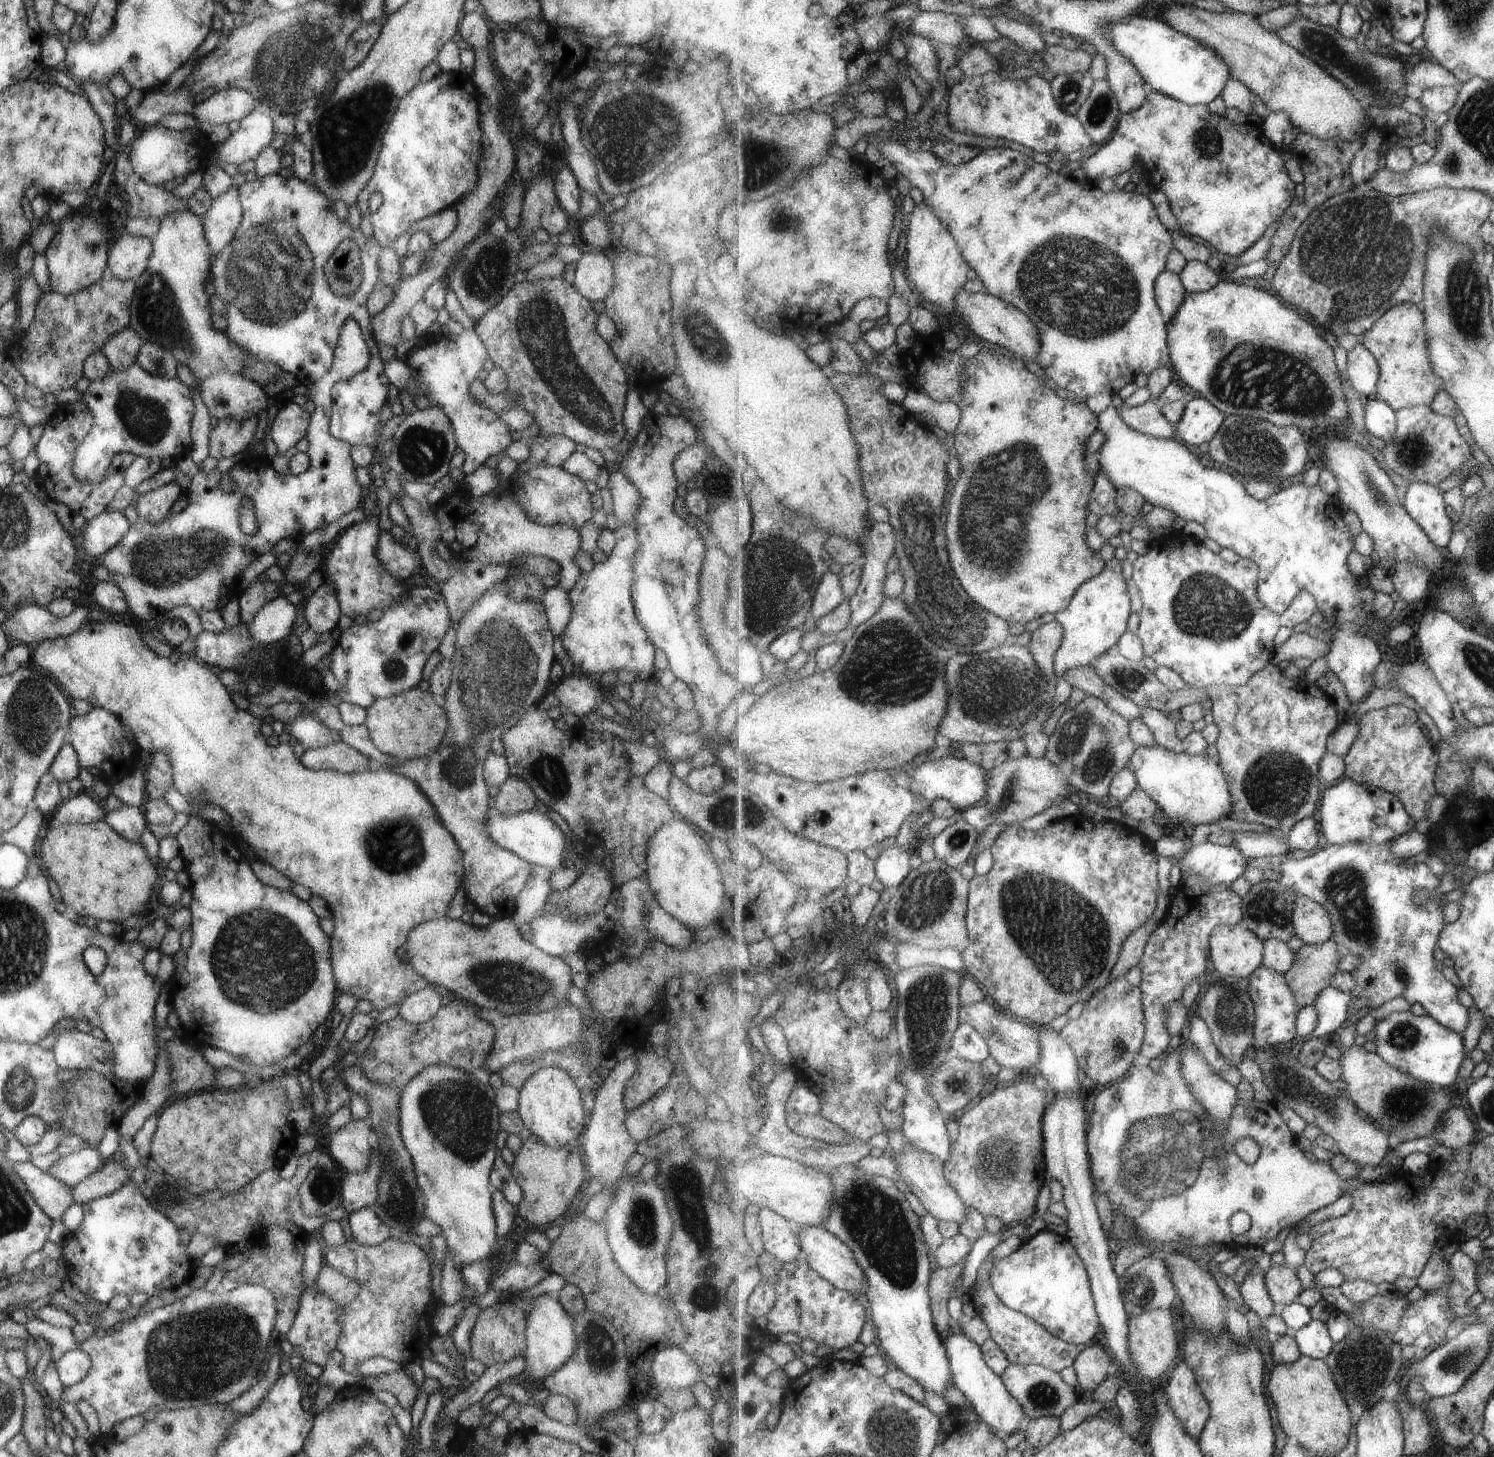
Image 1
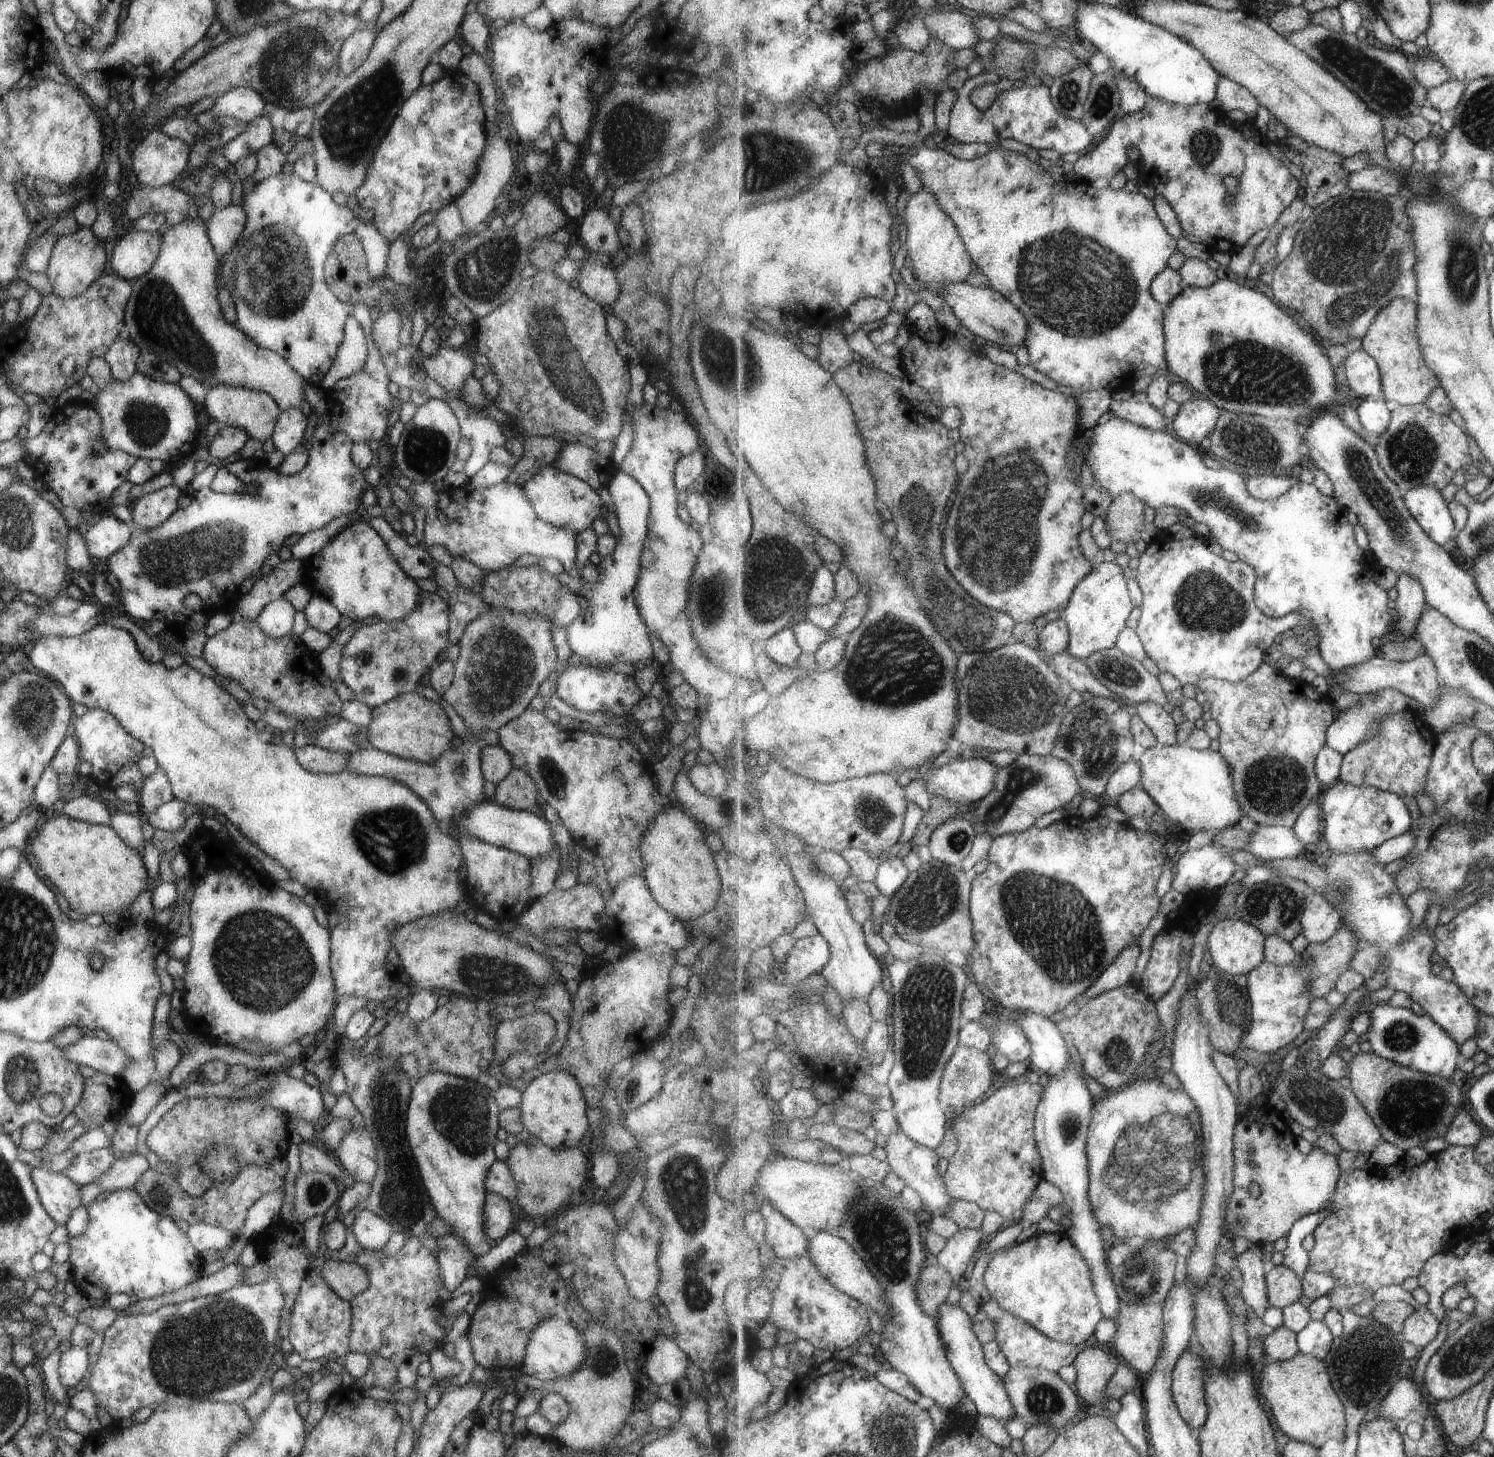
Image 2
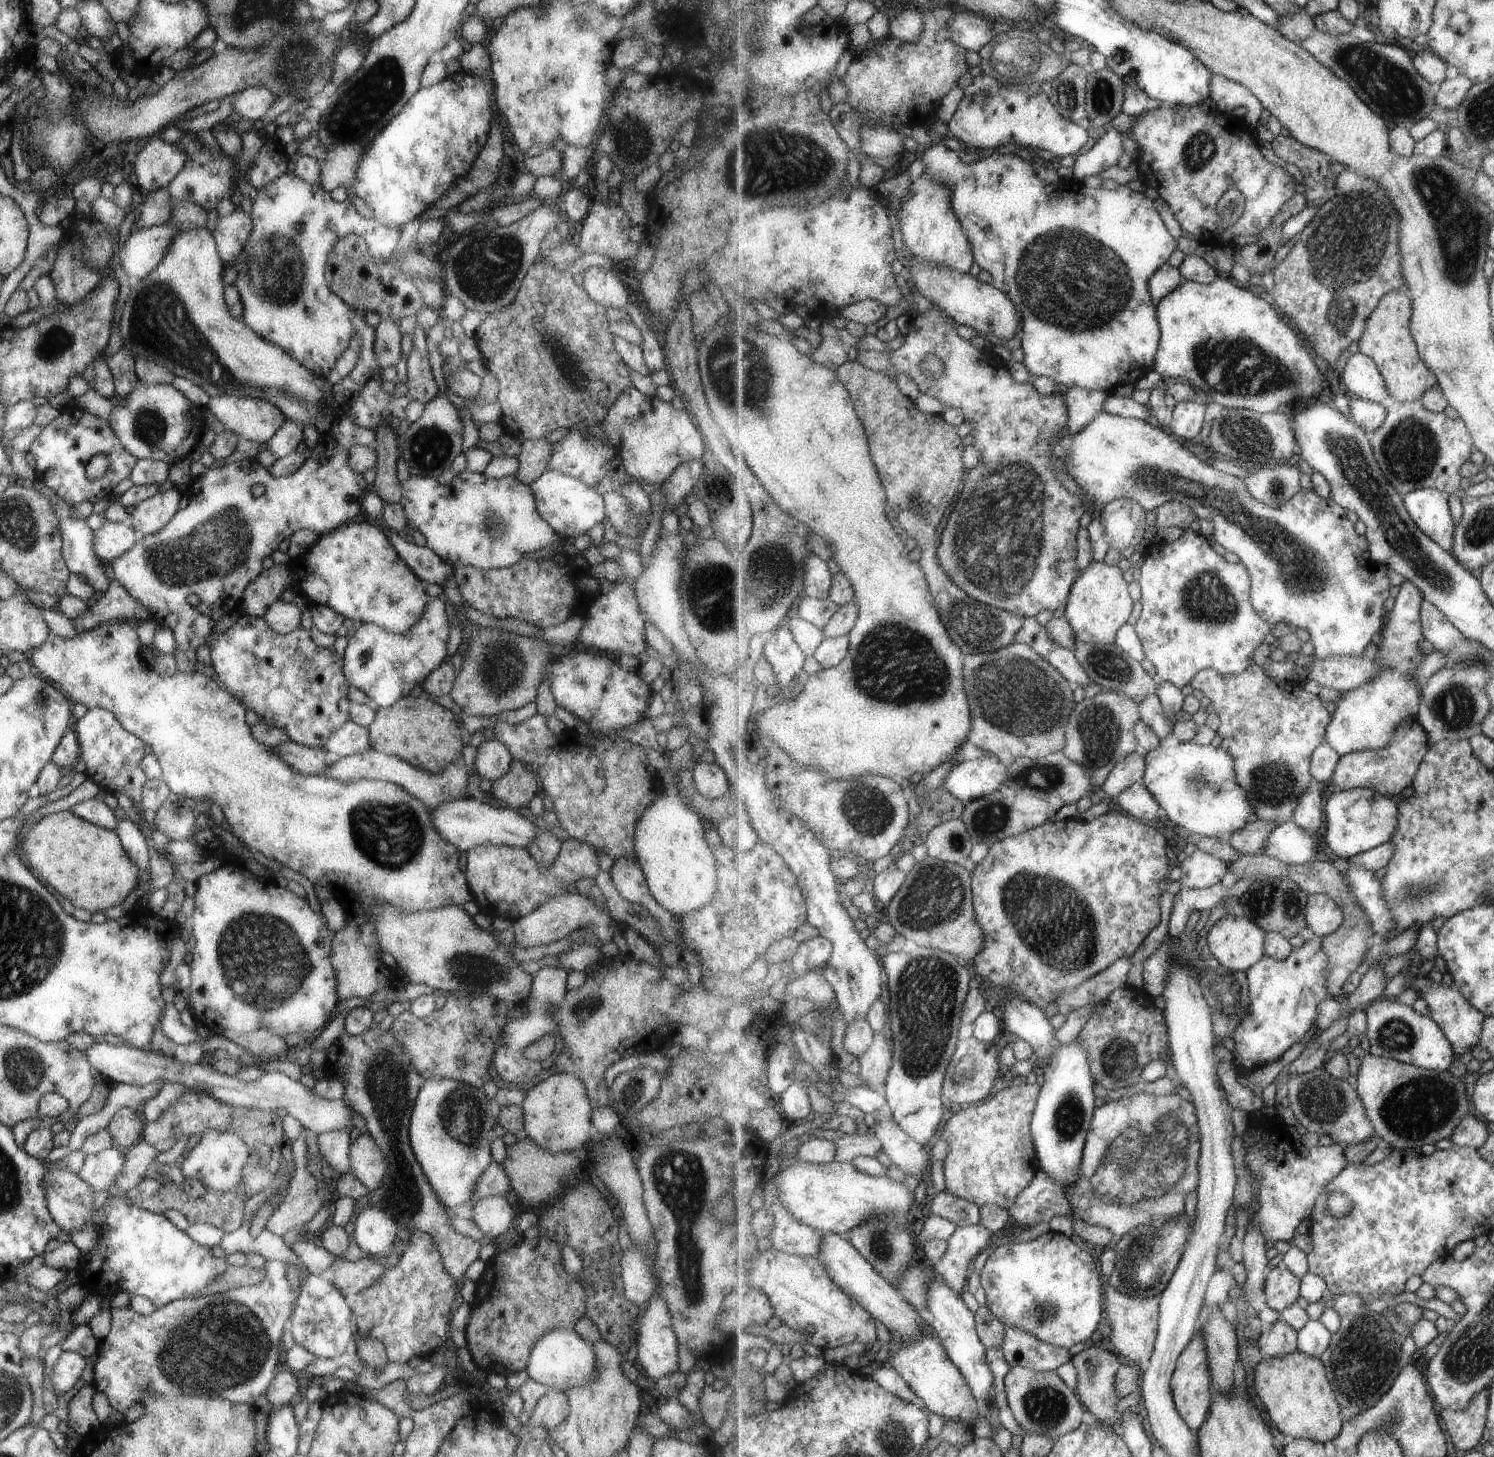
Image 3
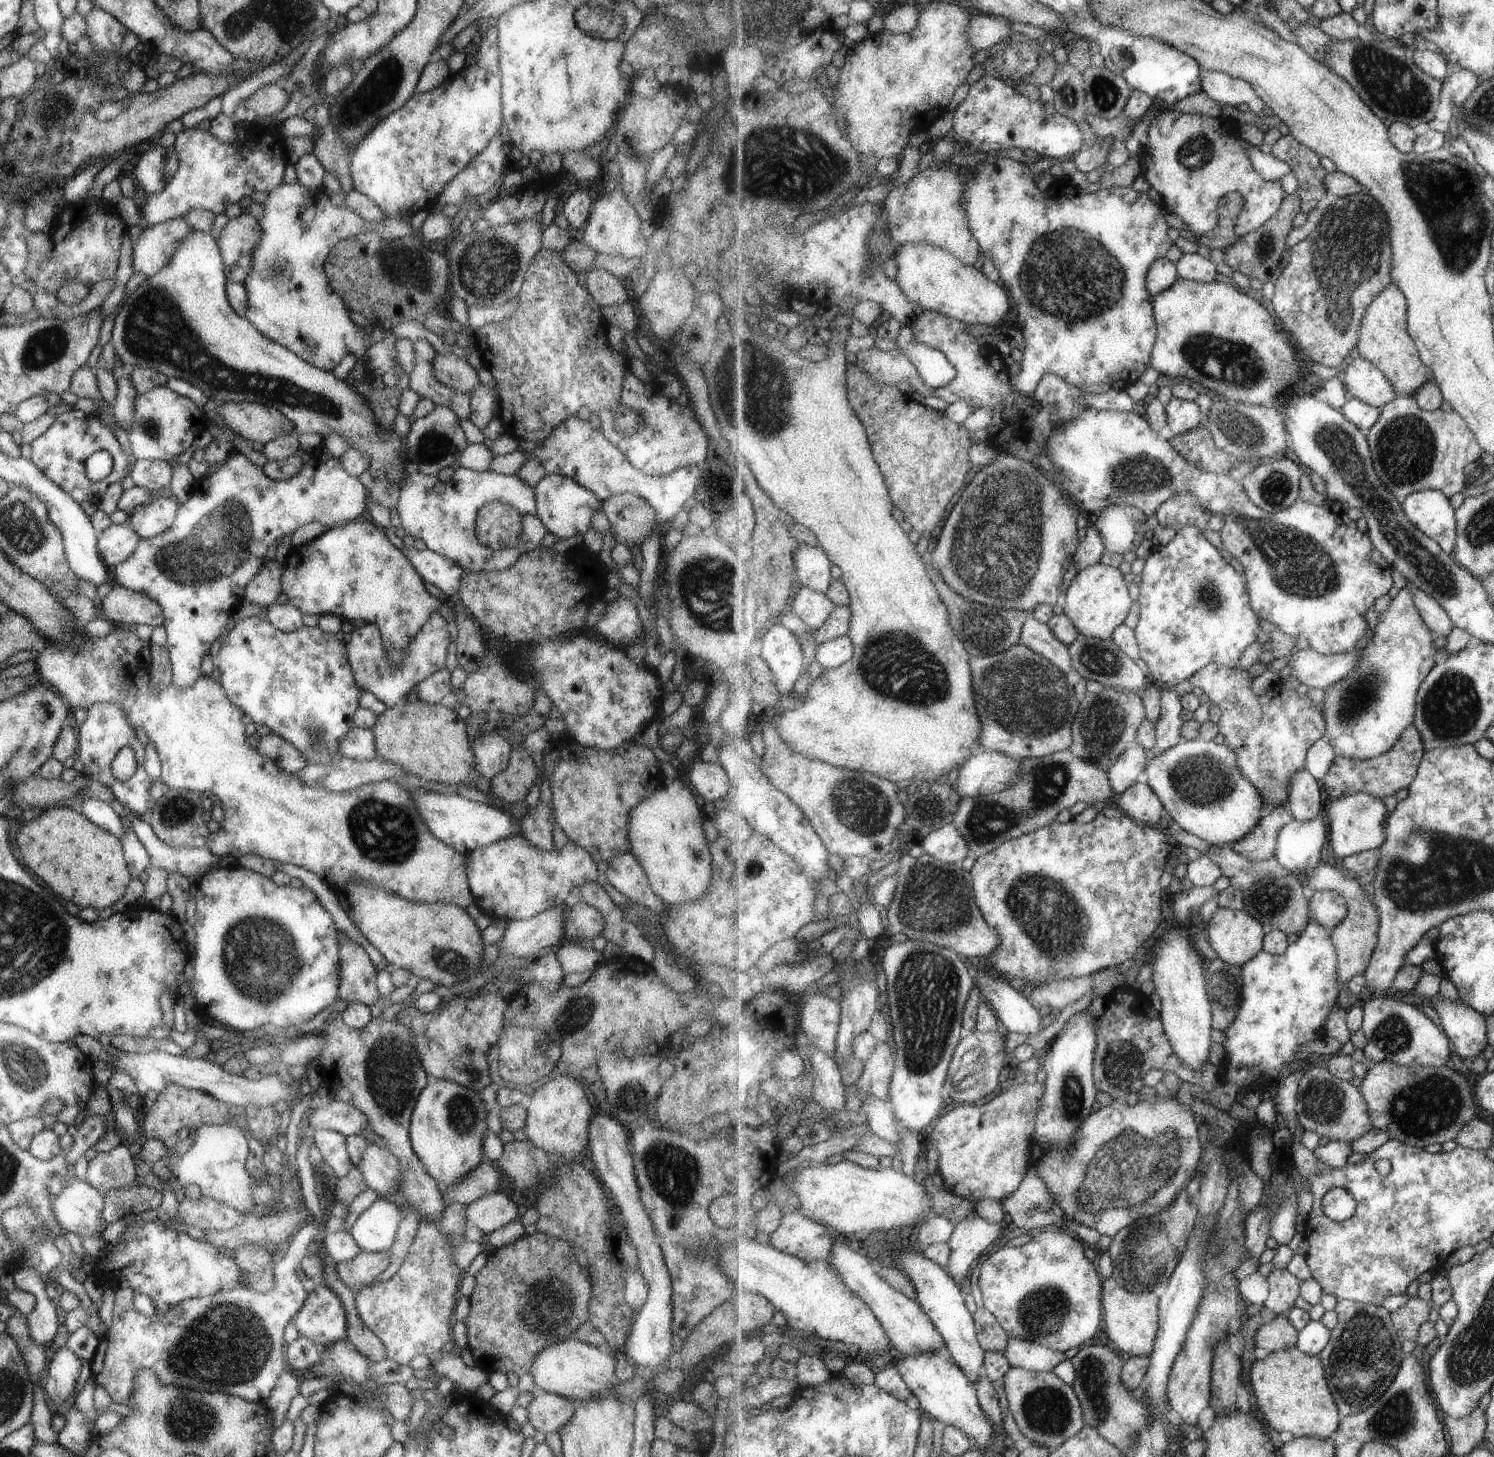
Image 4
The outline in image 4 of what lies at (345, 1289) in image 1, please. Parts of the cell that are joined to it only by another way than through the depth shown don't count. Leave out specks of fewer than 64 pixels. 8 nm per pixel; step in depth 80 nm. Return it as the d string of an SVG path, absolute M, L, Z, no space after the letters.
M388 1249L376 1253L359 1251L352 1259L335 1263L334 1269L343 1284L350 1289L357 1290L357 1288L371 1284L388 1264Z

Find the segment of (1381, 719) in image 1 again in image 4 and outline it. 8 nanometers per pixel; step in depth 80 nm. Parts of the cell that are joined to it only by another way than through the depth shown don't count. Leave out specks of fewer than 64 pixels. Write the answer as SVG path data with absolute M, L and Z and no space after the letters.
M1413 724L1407 728L1402 738L1389 752L1377 758L1364 761L1338 756L1322 782L1326 802L1333 802L1357 793L1367 793L1382 799L1397 794L1401 788L1408 789L1417 778L1420 764L1426 753L1421 733Z

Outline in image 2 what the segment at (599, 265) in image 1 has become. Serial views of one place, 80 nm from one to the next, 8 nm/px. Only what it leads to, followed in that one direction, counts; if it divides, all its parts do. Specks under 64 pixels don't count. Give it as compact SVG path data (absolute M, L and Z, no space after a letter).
M593 254L587 258L576 276L579 290L597 304L611 305L618 297L619 285L608 261Z

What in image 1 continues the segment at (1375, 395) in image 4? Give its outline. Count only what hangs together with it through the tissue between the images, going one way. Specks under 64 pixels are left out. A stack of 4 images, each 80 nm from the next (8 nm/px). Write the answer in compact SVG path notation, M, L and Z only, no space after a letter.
M1357 344L1347 357L1348 380L1363 400L1378 397L1380 368L1375 355L1363 344Z

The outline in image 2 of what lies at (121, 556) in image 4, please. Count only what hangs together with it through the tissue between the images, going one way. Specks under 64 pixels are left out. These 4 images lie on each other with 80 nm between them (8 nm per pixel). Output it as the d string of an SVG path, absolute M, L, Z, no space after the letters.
M100 514L84 532L86 549L93 558L105 560L130 539L132 526L121 519L107 514Z

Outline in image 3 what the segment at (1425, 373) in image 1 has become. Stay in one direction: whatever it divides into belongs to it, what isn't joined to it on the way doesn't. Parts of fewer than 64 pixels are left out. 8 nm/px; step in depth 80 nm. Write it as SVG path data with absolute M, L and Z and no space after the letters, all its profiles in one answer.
M1403 289L1386 294L1373 314L1367 319L1365 331L1358 341L1359 352L1371 357L1385 377L1390 396L1399 401L1420 400L1434 413L1442 413L1449 401L1438 385L1434 372L1423 362L1418 344L1410 331L1414 306L1411 296Z

